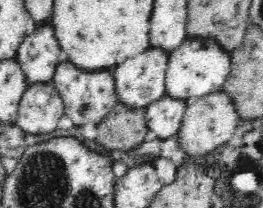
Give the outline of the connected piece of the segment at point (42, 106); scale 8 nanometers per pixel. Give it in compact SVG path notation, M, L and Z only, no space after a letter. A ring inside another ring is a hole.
M36 83L22 97L17 125L28 134L48 134L58 128L65 114L60 94L52 84Z

